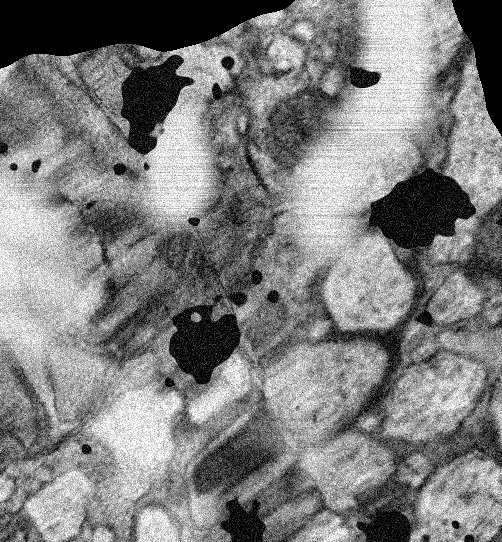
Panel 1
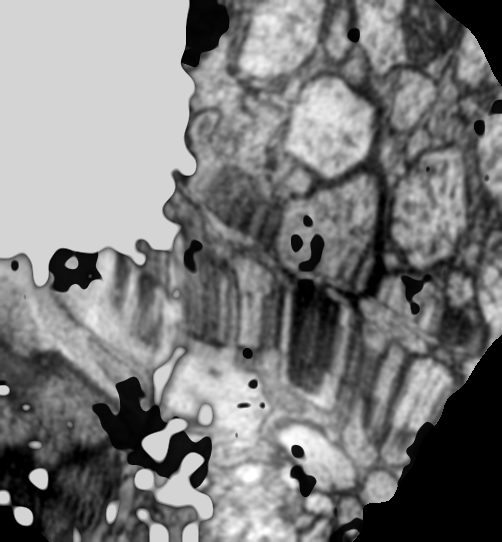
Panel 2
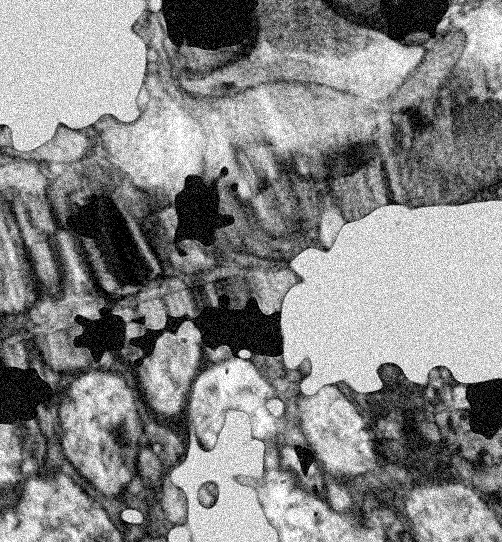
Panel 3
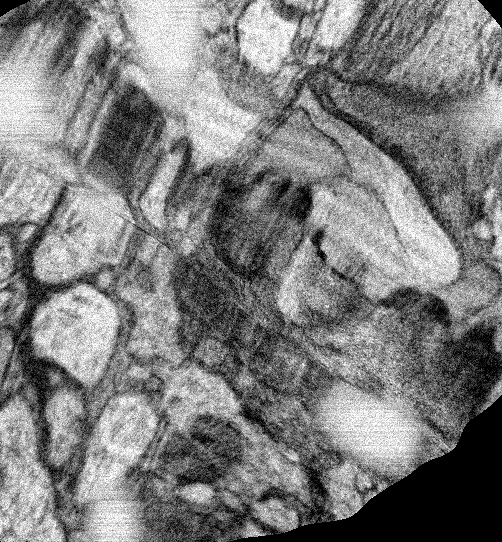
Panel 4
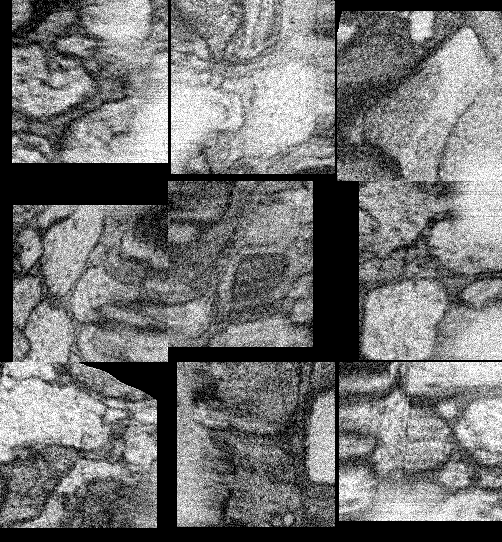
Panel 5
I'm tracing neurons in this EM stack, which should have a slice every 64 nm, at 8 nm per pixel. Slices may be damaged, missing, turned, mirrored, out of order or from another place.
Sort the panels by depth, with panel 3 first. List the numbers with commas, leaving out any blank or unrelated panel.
3, 5, 2, 1, 4

